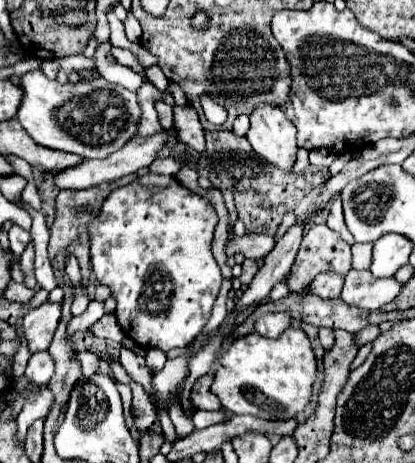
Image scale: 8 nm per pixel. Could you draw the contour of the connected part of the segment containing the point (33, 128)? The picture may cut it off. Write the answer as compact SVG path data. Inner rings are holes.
M23 74L19 76L19 88L23 90L23 100L17 120L45 148L71 152L81 158L105 158L127 144L137 132L141 110L135 94L103 78L85 84L59 84L45 74Z

